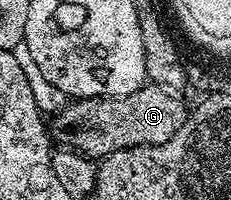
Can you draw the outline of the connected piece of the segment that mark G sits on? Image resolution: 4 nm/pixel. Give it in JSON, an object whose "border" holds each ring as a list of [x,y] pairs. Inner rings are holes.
{"border":[[[144,85],[133,93],[102,99],[75,99],[67,108],[54,116],[53,135],[60,144],[86,155],[92,161],[104,159],[109,153],[117,153],[130,147],[162,145],[181,129],[189,117],[186,107],[174,90],[156,85]]]}

